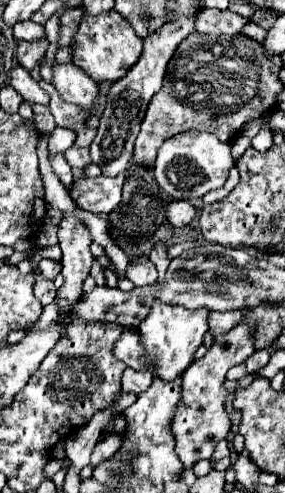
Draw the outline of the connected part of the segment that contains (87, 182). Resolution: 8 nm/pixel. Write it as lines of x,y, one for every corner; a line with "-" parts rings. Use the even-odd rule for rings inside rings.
118,174
116,178
108,176
96,176
96,178
78,178
72,186
72,200
98,216
106,216
122,196
122,184
124,174

